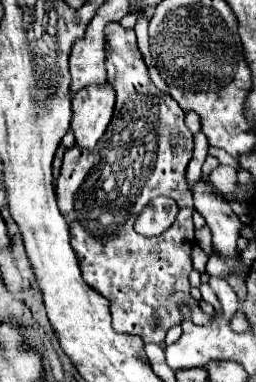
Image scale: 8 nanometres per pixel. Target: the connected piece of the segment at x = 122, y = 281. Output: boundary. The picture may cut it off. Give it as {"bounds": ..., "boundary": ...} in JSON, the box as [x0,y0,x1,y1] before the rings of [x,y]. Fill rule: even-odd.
{"bounds":[55,23,211,343],"boundary":[[[109,23],[105,29],[107,37],[107,73],[109,83],[117,91],[117,103],[115,113],[109,125],[109,131],[101,137],[97,147],[93,151],[71,147],[65,151],[61,175],[57,179],[55,191],[59,187],[59,209],[71,229],[71,247],[77,253],[79,267],[83,273],[83,279],[105,299],[111,303],[111,315],[113,315],[113,329],[117,333],[131,333],[139,335],[145,343],[163,343],[167,331],[181,323],[181,313],[177,309],[179,303],[189,303],[193,311],[193,323],[197,325],[209,325],[211,315],[203,313],[199,303],[191,297],[189,289],[189,271],[193,269],[191,263],[191,247],[195,243],[195,229],[193,229],[193,197],[185,183],[185,169],[191,161],[193,153],[193,135],[187,129],[183,117],[185,111],[171,101],[171,95],[165,95],[151,83],[143,55],[137,49],[137,39],[133,29],[123,29],[119,23]],[[155,197],[173,197],[179,205],[179,215],[171,229],[167,233],[161,233],[159,237],[143,237],[135,233],[135,217],[147,207],[147,201]]]}

